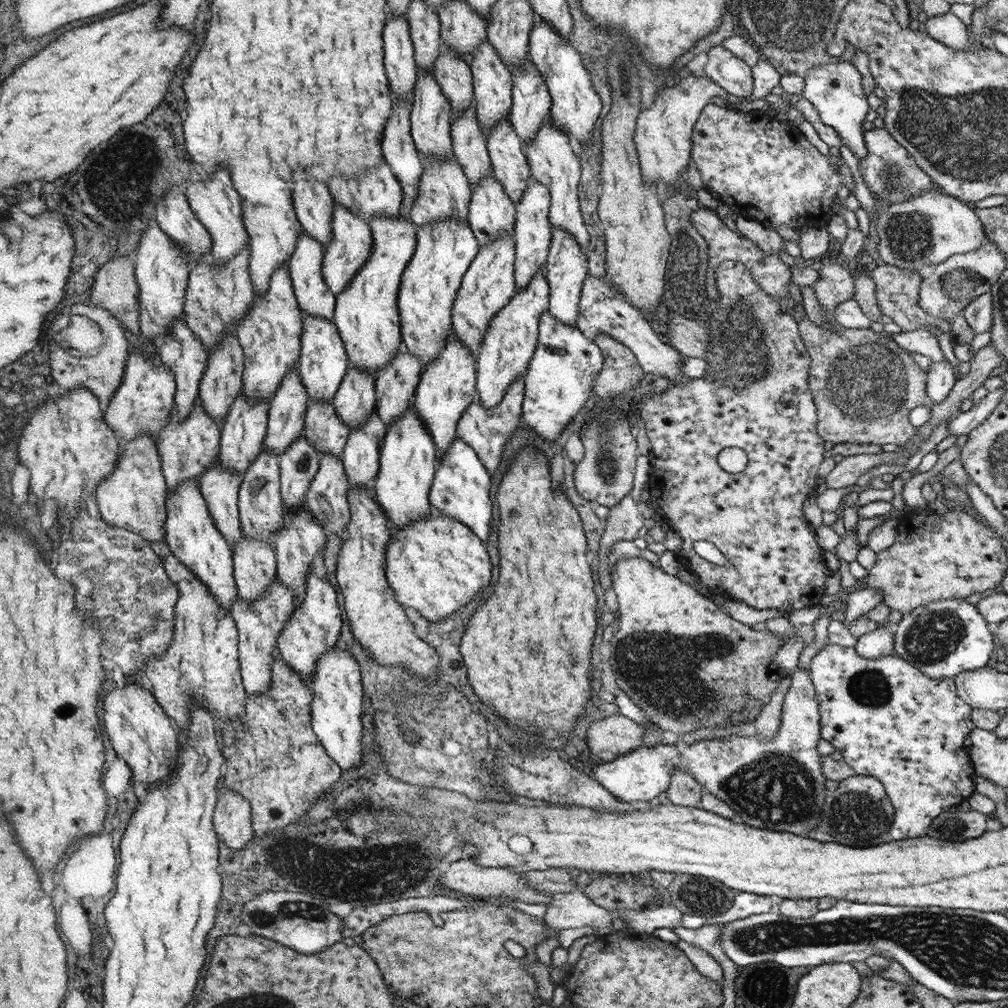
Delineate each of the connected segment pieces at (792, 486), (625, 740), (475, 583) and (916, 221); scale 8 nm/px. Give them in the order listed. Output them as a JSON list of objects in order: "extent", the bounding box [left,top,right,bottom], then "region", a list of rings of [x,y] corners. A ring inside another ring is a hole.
[{"extent":[639,262,829,614],"region":[[[723,262],[717,270],[715,270],[715,278],[717,278],[717,290],[719,290],[719,300],[713,300],[713,312],[711,312],[711,322],[707,322],[709,328],[709,336],[711,336],[711,344],[713,350],[709,350],[705,354],[705,362],[709,364],[707,372],[703,378],[695,378],[695,380],[687,380],[687,382],[679,382],[679,384],[671,384],[667,386],[667,390],[663,394],[655,394],[653,398],[649,398],[639,414],[645,422],[645,430],[647,430],[647,438],[651,442],[651,450],[649,450],[649,462],[651,462],[651,474],[649,474],[649,492],[651,498],[649,502],[653,504],[653,508],[663,516],[663,520],[667,522],[667,526],[671,530],[675,530],[681,538],[681,546],[679,546],[679,554],[677,560],[681,562],[681,566],[695,574],[699,578],[699,582],[705,584],[705,588],[715,588],[715,592],[723,592],[727,598],[741,602],[753,610],[779,610],[783,614],[791,614],[793,610],[801,610],[807,606],[815,606],[819,604],[819,598],[823,596],[823,580],[829,576],[827,566],[817,566],[823,562],[823,550],[819,548],[819,544],[815,544],[815,536],[811,526],[803,520],[801,514],[801,506],[803,500],[809,496],[815,496],[817,486],[815,486],[815,478],[817,478],[817,466],[823,464],[821,456],[823,456],[823,438],[817,432],[817,422],[819,422],[819,414],[817,414],[817,406],[815,400],[809,392],[809,370],[811,366],[815,366],[815,360],[811,356],[807,356],[805,348],[803,348],[803,340],[799,340],[801,334],[797,334],[797,326],[793,322],[791,316],[779,312],[777,304],[773,304],[773,298],[769,298],[769,294],[765,294],[759,284],[753,280],[753,274],[743,268],[737,262]],[[723,448],[741,448],[747,454],[747,466],[743,472],[731,474],[725,472],[719,464],[717,464],[717,456]],[[695,540],[707,540],[711,542],[729,562],[727,568],[719,568],[713,566],[709,562],[705,562],[703,558],[699,558],[693,552],[693,542]]]},{"extent":[585,712,643,762],"region":[[[619,712],[611,718],[605,718],[601,722],[593,722],[587,728],[585,744],[589,746],[589,752],[597,756],[597,760],[613,762],[621,754],[627,754],[643,744],[643,730],[631,722],[629,718],[621,716]]]},{"extent":[385,506,491,624],"region":[[[431,506],[429,516],[421,516],[401,528],[393,528],[393,530],[389,528],[389,532],[391,532],[391,540],[385,552],[385,576],[389,588],[397,592],[397,600],[401,608],[413,608],[429,624],[437,624],[445,618],[451,618],[471,600],[479,600],[477,594],[481,594],[489,586],[491,564],[481,540],[473,534],[473,530],[469,530],[469,526],[465,526],[453,516],[443,514],[435,506]]]},{"extent":[875,190,985,270],"region":[[[939,190],[921,196],[907,196],[905,202],[891,204],[875,222],[879,238],[879,264],[915,270],[937,266],[951,256],[969,254],[985,242],[985,232],[973,206],[957,198],[945,196]]]}]

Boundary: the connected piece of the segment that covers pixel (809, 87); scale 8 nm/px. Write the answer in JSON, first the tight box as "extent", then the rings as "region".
{"extent":[799,62,871,160],"region":[[[839,62],[839,64],[815,66],[813,70],[809,70],[809,74],[803,80],[805,80],[803,82],[805,86],[803,86],[803,92],[799,94],[799,98],[805,98],[811,102],[821,124],[825,124],[837,132],[841,146],[851,150],[851,154],[857,160],[865,158],[865,154],[869,154],[869,146],[865,144],[865,132],[861,130],[861,126],[871,108],[867,104],[867,96],[863,96],[863,92],[861,92],[861,74],[853,68],[853,64]]]}

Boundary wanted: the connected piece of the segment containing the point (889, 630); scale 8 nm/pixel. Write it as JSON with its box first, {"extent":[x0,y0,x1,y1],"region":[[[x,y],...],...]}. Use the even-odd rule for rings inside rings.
{"extent":[853,622,893,660],"region":[[[889,622],[877,624],[877,630],[861,636],[853,646],[855,652],[865,660],[877,660],[883,656],[893,656],[893,626]]]}

